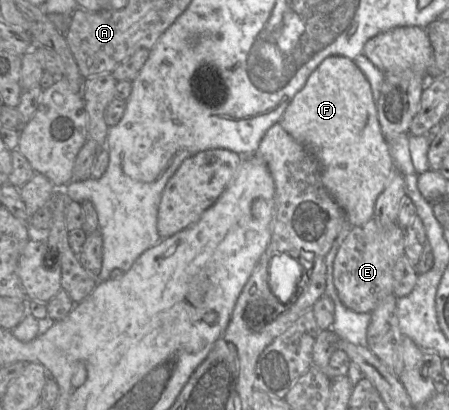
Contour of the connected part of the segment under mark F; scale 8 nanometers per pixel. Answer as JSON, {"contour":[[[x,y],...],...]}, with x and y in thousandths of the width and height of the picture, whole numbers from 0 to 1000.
{"contour":[[[757,134],[724,141],[648,244],[621,298],[706,388],[724,461],[759,505],[780,546],[804,551],[831,532],[837,488],[871,434],[878,395],[849,322],[826,207],[791,151]]]}

